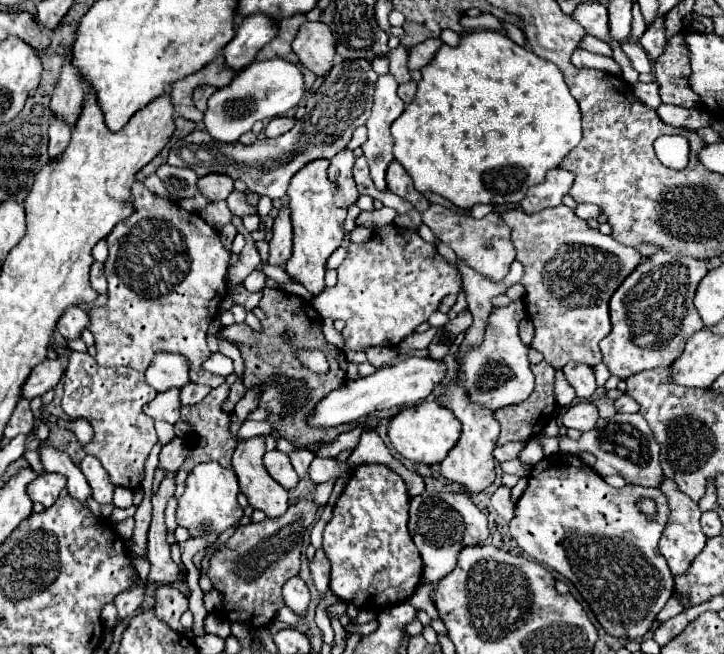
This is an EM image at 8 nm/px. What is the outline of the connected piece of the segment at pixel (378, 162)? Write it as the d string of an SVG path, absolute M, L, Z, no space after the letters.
M385 74L385 76L379 76L379 80L375 82L375 100L373 100L373 110L371 110L371 116L367 120L367 130L369 130L369 138L367 142L361 146L363 148L363 156L367 158L369 162L369 168L371 168L371 176L373 176L373 182L379 190L385 190L387 184L385 184L385 172L389 168L389 164L393 162L393 138L391 138L391 124L395 118L401 116L401 112L405 110L405 104L401 102L401 98L397 96L397 82L391 74Z

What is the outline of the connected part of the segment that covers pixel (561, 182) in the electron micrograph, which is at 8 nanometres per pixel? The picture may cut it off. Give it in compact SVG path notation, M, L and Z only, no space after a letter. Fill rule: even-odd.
M553 168L545 176L545 182L527 190L525 198L521 200L521 208L525 212L539 212L551 206L559 206L561 198L569 192L573 184L573 174L563 168Z

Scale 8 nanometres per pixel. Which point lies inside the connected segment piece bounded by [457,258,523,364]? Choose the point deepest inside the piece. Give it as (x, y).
(479, 289)

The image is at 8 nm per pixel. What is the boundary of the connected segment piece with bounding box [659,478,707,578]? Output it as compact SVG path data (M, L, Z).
M667 478L663 480L661 484L661 492L667 496L667 502L669 502L669 508L671 508L671 514L669 514L669 520L667 520L667 526L663 530L663 536L659 540L659 552L665 556L667 564L669 564L669 570L671 570L671 576L677 578L681 574L687 574L693 558L705 548L705 534L701 532L701 526L699 526L699 518L701 518L701 510L697 506L697 502L693 502L689 496L681 494L677 490L677 486L673 486L673 482L669 482Z

